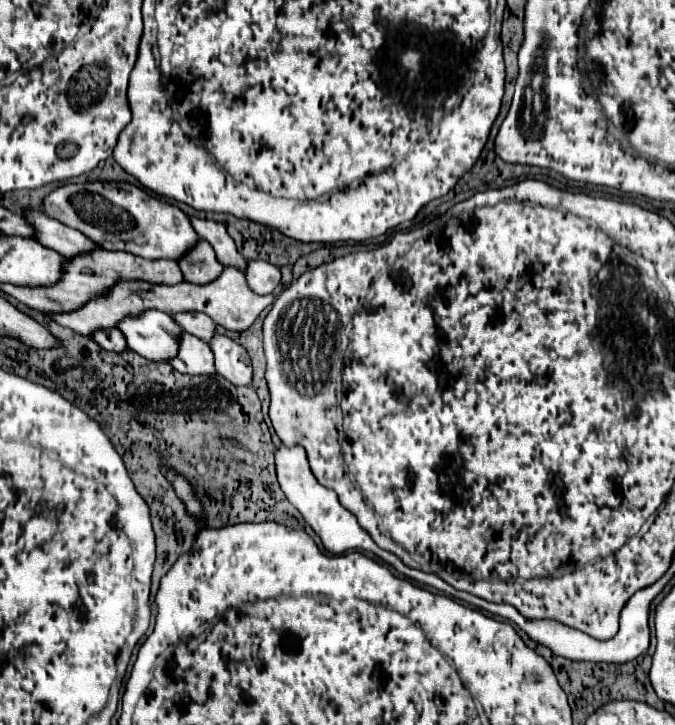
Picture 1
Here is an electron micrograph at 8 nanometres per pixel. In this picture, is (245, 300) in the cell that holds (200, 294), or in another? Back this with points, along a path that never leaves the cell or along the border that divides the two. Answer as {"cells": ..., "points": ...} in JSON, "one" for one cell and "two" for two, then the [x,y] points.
{"cells":"one","points":[[223,292]]}

